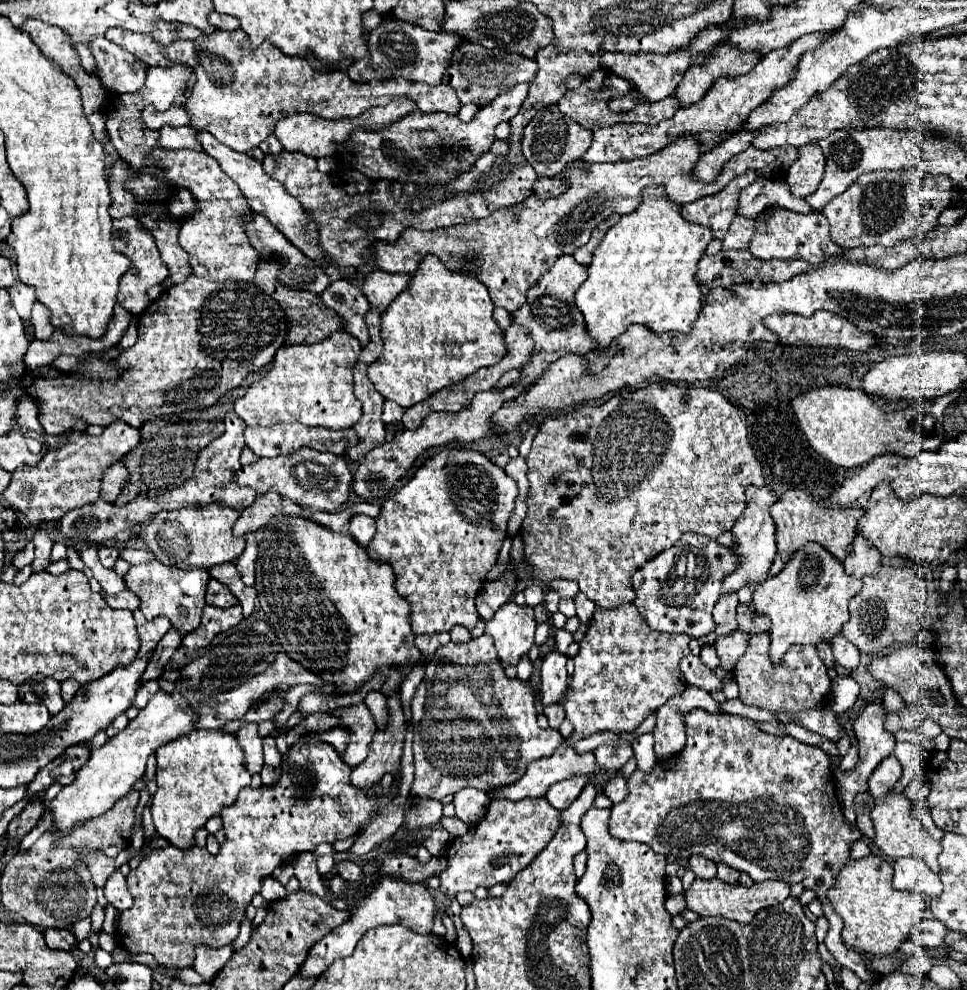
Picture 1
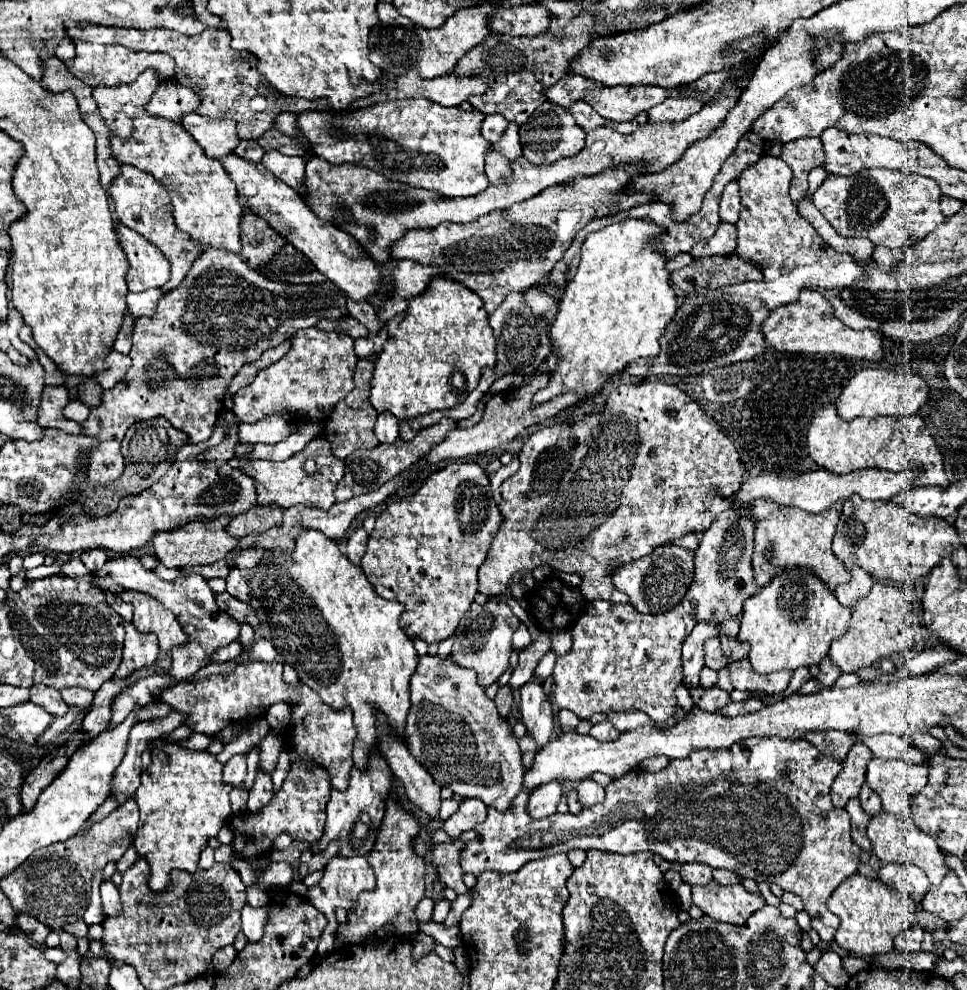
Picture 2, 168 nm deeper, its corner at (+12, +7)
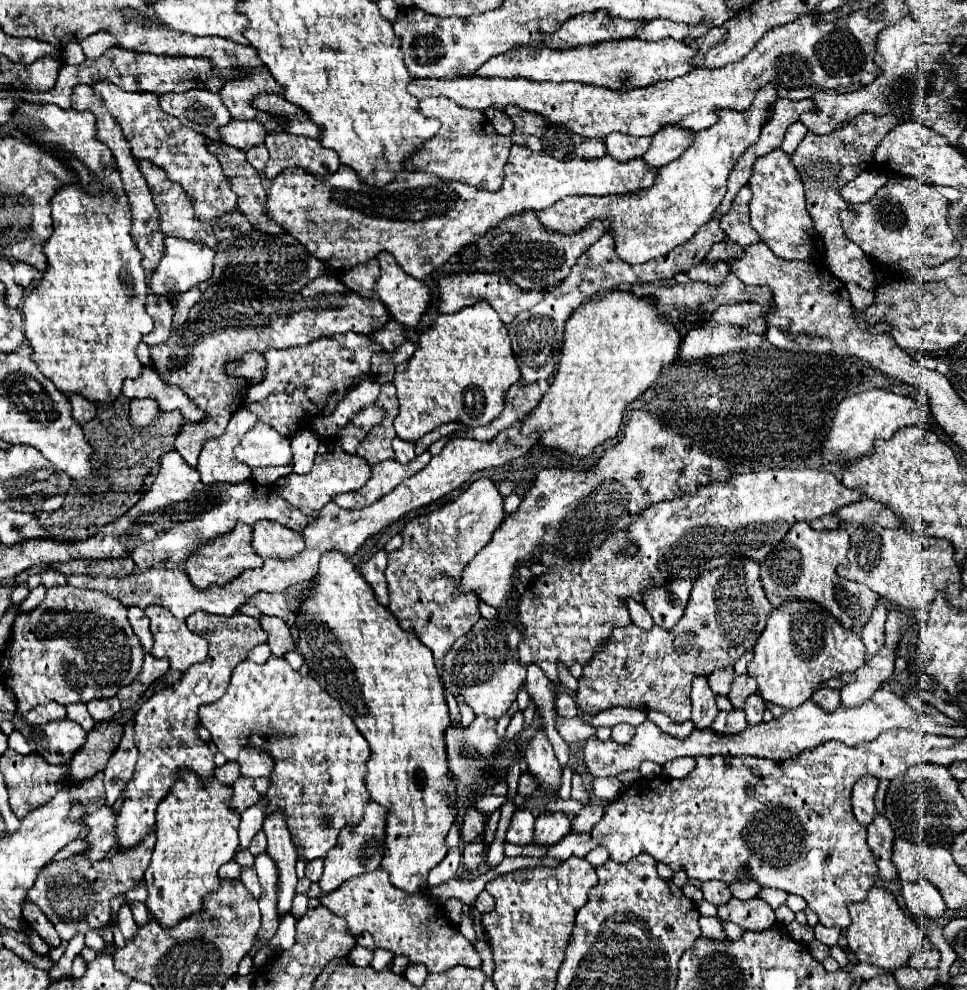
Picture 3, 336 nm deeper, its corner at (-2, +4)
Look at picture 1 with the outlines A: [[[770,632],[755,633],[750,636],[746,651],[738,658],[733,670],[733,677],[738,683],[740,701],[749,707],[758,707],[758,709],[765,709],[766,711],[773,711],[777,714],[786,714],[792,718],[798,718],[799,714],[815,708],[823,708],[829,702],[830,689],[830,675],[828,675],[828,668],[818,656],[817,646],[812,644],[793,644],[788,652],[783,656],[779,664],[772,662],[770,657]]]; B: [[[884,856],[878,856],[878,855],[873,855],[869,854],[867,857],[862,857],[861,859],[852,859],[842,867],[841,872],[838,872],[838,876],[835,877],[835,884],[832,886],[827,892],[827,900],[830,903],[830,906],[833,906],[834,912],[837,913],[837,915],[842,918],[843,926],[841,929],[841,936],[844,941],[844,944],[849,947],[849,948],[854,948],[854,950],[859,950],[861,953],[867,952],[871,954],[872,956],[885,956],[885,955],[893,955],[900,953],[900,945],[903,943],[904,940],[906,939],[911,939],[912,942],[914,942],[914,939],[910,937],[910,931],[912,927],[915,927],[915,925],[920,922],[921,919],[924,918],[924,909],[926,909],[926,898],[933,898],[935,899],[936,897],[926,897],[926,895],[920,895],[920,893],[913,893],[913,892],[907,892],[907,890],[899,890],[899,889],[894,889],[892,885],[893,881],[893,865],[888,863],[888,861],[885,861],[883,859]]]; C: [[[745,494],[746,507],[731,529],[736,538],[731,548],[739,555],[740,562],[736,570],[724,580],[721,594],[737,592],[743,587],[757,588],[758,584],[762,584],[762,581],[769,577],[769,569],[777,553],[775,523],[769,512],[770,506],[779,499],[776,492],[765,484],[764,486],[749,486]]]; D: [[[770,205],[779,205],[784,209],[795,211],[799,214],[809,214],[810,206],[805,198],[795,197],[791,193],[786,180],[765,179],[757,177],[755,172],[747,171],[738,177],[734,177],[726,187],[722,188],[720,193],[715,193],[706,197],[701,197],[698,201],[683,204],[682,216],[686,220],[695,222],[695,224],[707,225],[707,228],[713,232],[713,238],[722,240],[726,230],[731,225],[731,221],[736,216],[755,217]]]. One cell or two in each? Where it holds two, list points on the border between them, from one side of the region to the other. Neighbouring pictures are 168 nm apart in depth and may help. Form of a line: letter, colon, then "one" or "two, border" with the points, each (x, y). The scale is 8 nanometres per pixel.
A: one
B: one
C: one
D: two, border (757, 178), (751, 181), (738, 194), (738, 206), (736, 209), (738, 215)

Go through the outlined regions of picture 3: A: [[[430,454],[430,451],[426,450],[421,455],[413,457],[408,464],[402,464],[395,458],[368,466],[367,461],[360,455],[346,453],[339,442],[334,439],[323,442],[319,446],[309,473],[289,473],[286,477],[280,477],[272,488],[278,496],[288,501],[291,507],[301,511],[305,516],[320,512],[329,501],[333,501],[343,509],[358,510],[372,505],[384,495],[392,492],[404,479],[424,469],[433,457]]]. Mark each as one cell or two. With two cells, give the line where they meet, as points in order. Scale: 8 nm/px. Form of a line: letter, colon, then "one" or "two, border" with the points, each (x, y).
A: two, border (371, 466), (370, 475), (364, 484), (356, 490), (341, 492), (333, 500)

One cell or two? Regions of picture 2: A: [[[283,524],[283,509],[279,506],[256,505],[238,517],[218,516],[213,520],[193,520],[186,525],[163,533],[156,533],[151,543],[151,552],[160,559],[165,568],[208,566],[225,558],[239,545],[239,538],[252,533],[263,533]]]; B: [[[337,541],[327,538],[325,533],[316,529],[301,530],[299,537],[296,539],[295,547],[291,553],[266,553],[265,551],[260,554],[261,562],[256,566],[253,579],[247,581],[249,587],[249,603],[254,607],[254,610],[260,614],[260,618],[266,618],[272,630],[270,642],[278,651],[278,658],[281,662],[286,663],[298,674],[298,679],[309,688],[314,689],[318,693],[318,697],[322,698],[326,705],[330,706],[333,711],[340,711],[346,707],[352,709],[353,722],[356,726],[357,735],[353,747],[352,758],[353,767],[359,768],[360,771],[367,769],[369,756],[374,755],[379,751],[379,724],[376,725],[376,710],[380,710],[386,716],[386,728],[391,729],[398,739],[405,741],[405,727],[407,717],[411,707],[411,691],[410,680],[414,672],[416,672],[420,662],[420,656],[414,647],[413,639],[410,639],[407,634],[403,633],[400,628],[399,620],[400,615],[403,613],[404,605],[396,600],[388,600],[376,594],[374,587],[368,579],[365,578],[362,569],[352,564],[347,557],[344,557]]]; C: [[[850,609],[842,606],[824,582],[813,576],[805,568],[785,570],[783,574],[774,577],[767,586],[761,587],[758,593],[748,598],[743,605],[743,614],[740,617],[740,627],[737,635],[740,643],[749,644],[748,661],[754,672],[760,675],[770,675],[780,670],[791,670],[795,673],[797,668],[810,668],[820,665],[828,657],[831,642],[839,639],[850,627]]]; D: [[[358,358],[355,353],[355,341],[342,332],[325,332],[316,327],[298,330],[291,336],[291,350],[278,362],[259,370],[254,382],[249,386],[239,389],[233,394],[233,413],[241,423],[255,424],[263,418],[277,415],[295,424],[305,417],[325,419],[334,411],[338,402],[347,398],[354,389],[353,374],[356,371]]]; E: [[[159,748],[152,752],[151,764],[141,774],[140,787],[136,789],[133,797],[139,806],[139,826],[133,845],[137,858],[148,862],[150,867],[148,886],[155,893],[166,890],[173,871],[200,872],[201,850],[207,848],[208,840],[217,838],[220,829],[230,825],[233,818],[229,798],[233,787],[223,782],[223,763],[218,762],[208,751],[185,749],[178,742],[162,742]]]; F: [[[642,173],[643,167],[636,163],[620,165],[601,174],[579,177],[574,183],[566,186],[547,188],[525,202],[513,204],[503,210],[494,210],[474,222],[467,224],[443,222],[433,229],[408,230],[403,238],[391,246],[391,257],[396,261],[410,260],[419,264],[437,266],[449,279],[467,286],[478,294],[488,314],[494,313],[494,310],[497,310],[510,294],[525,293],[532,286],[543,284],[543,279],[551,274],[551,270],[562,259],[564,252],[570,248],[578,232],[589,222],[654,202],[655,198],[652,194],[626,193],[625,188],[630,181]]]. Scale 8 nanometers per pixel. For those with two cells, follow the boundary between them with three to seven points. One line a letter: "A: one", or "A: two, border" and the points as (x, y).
A: two, border (232, 517), (225, 529), (231, 535), (238, 538)
B: one
C: one
D: one
E: one
F: one

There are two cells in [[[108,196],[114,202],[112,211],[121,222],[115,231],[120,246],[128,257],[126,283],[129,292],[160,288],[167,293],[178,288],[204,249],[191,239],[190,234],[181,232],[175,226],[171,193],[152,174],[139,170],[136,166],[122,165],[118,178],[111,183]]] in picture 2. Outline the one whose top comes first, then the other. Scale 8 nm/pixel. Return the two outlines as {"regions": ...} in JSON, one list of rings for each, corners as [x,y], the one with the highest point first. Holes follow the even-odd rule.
{"regions":[[[[122,165],[121,173],[118,178],[114,179],[109,188],[108,196],[111,196],[113,204],[112,211],[121,222],[121,225],[138,232],[143,238],[147,238],[149,242],[158,246],[166,257],[170,259],[171,275],[167,284],[162,286],[164,293],[178,288],[195,259],[201,256],[204,249],[197,245],[190,234],[185,234],[175,226],[175,220],[172,213],[171,193],[167,188],[153,178],[152,174],[148,174],[136,166]]],[[[123,225],[115,227],[120,246],[128,257],[129,269],[126,283],[129,292],[142,292],[162,288],[170,280],[171,264],[158,246],[143,238],[138,232]]]]}

